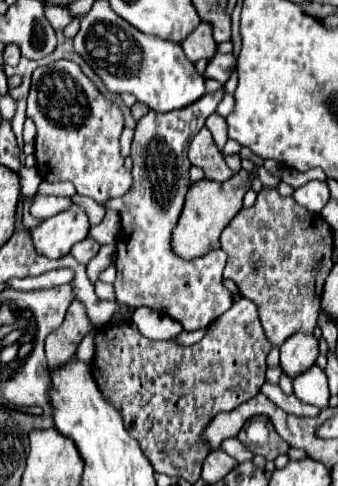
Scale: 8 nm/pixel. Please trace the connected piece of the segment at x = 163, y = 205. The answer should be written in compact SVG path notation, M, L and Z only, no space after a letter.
M220 87L216 93L206 93L184 109L168 113L148 111L148 115L136 123L132 141L132 187L126 195L104 203L106 209L120 213L124 231L116 245L114 261L118 269L118 279L114 281L116 301L132 309L146 305L164 311L174 321L182 323L186 331L208 327L214 321L214 313L224 313L232 305L232 293L222 285L222 269L226 265L226 253L222 249L190 261L170 251L170 233L180 217L184 195L190 187L190 161L186 155L190 139L204 127L204 121L216 111L224 95L226 91Z

